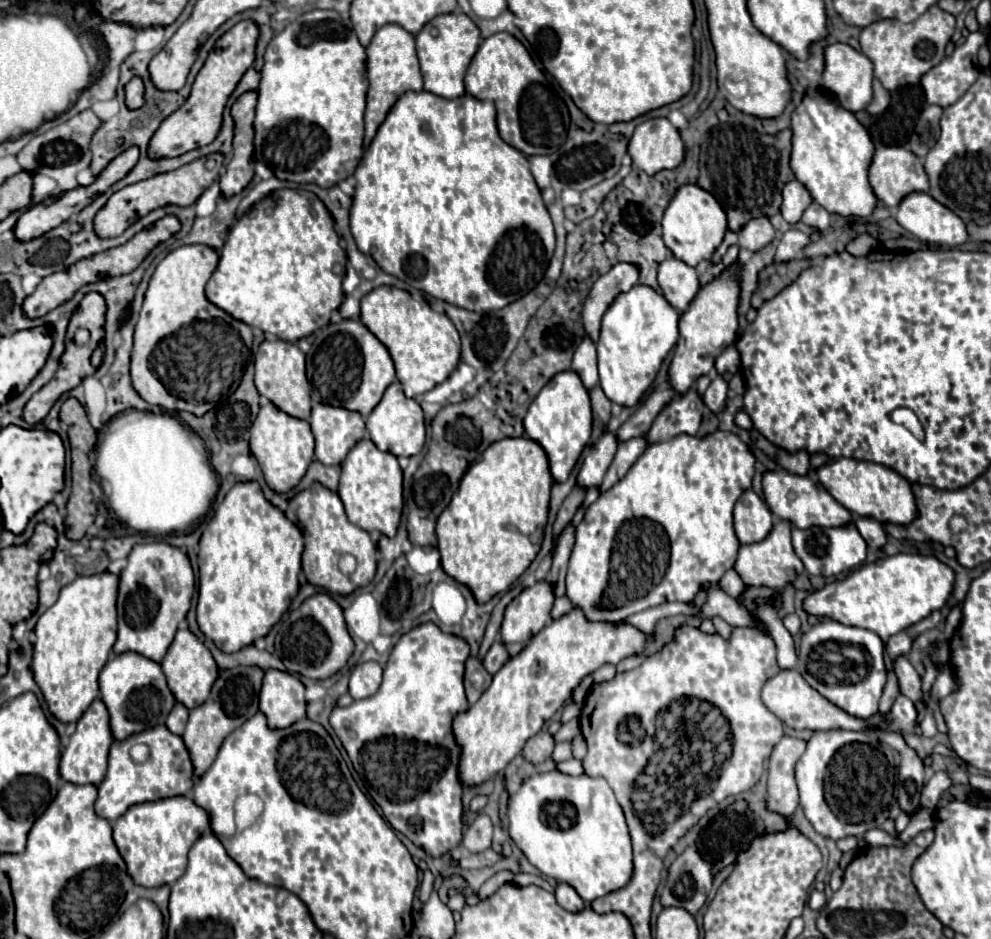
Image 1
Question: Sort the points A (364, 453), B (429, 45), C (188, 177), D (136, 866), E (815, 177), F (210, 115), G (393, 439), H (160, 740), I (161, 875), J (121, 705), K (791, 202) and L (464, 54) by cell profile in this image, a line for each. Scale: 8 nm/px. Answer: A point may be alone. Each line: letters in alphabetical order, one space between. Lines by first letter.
A
B L
C
D I
E
F
G
H
J
K

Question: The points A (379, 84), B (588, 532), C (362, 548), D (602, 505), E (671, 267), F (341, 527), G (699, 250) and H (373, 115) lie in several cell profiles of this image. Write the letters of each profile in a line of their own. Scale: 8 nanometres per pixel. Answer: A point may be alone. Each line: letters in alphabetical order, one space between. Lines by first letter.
A H
B D
C F
E
G

